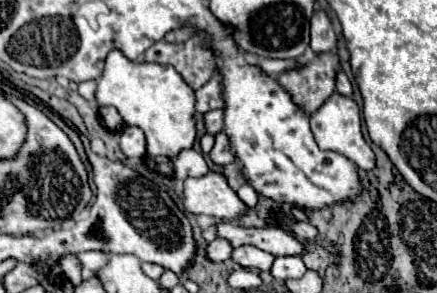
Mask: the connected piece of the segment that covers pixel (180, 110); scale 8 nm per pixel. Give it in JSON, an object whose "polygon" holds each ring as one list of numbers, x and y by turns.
{"polygon":[[116,49,110,51,106,57,104,75,98,79,96,103,98,107,106,107,106,105,116,107,124,123,138,125,146,135,146,149,150,157,158,157,158,155,168,157,168,163,156,165,158,173,162,175,172,177,174,159,178,157,178,153,182,149,192,149,198,139,196,119,194,119,196,113,194,91,170,65,136,63,136,61,128,61]]}

